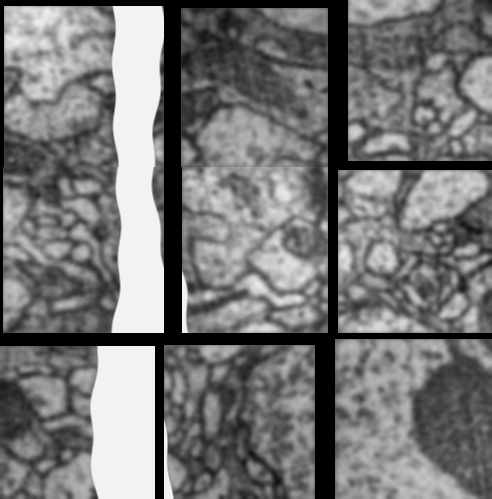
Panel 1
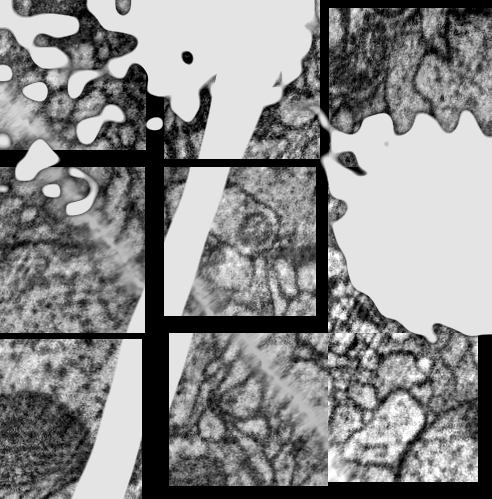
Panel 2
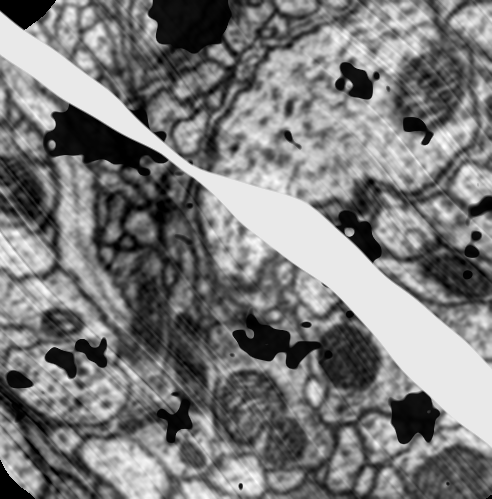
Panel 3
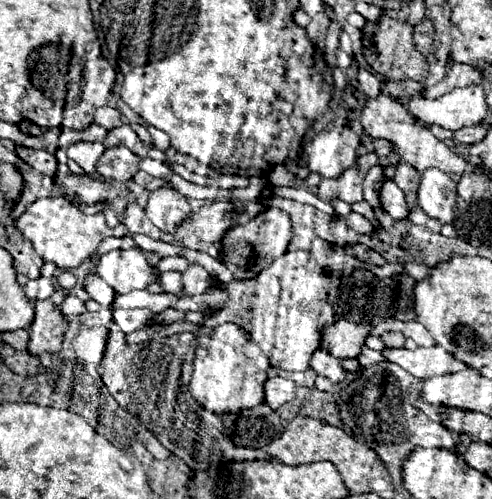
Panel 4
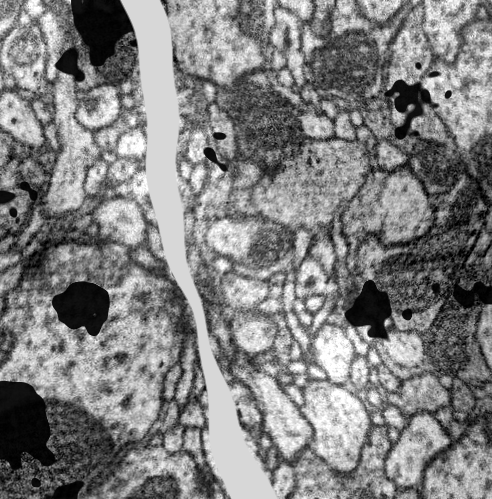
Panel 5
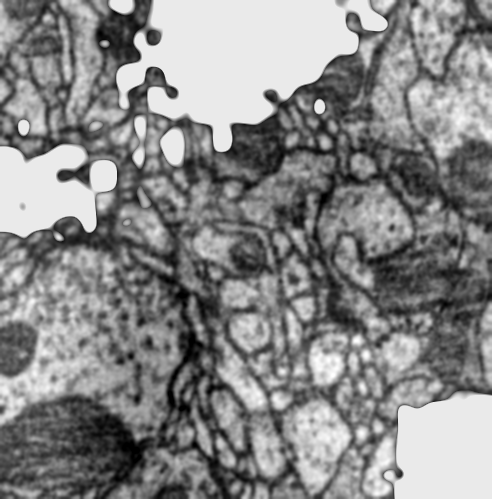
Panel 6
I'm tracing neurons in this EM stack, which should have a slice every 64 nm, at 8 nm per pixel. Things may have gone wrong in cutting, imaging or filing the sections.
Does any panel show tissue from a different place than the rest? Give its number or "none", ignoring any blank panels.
3

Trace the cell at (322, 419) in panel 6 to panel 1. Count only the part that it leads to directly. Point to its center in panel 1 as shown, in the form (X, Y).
(438, 193)

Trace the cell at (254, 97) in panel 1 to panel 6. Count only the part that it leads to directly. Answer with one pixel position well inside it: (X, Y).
(411, 288)

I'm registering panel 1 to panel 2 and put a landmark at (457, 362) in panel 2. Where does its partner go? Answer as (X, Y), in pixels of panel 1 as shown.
(433, 26)

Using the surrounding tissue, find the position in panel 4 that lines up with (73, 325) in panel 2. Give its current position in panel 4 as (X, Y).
(233, 101)

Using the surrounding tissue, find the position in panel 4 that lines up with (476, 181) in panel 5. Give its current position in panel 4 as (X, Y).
(214, 460)

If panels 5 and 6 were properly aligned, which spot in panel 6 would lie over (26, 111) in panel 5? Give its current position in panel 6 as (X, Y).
(37, 108)

